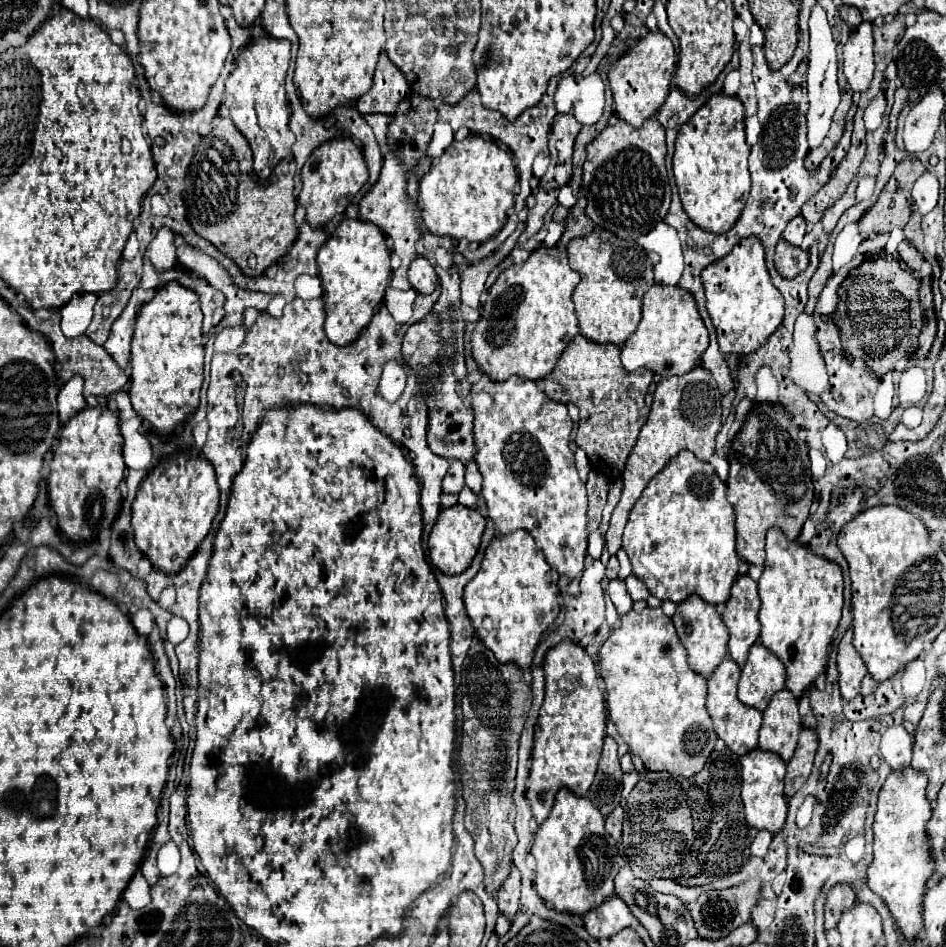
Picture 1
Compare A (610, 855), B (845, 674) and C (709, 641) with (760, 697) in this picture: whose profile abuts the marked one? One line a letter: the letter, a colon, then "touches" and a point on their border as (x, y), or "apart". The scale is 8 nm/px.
A: apart
B: apart
C: apart

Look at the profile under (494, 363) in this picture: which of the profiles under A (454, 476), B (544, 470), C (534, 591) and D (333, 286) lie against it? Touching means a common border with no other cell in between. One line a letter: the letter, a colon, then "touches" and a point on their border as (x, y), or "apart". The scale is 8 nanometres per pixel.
A: apart
B: touches (508, 377)
C: apart
D: apart

